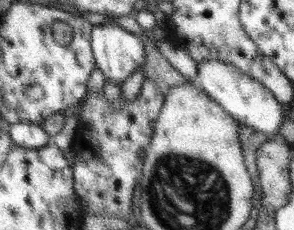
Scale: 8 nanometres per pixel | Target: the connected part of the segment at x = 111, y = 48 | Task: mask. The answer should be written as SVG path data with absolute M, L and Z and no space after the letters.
M105 23L93 28L91 50L96 69L102 72L106 82L114 86L124 85L129 77L146 65L144 42L116 23Z

